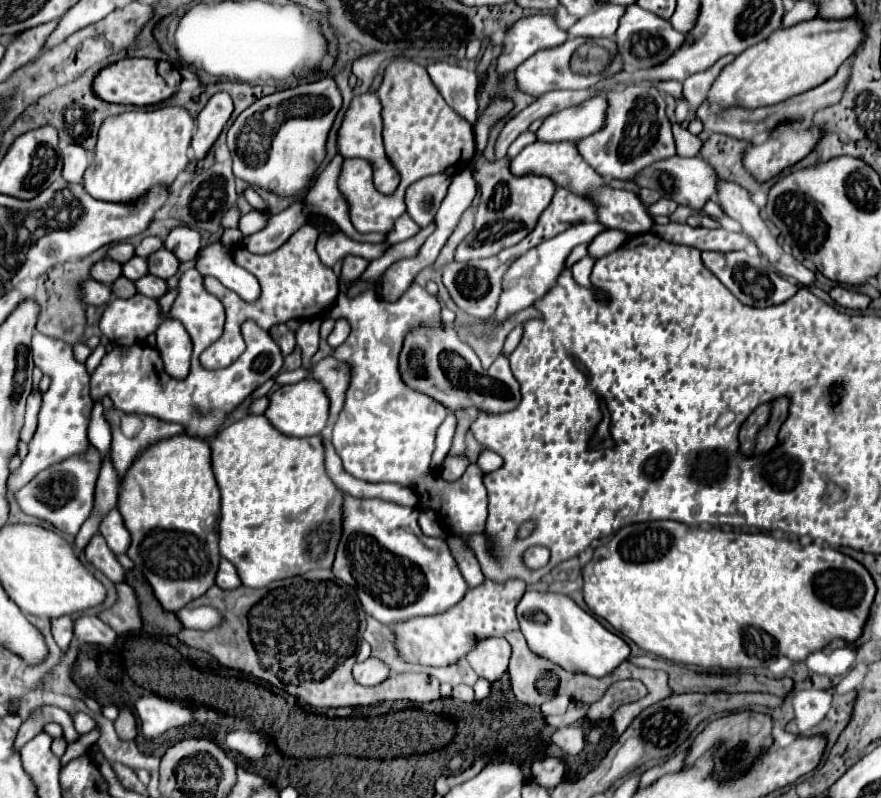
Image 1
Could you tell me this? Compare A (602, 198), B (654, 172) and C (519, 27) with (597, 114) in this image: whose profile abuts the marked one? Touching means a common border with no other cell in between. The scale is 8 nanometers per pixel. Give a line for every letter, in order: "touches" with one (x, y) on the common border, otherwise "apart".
A: touches (555, 141)
B: apart
C: apart

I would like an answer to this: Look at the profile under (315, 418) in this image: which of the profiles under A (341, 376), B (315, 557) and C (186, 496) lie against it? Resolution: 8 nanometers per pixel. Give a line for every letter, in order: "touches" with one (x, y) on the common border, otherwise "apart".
A: touches (326, 395)
B: touches (288, 434)
C: apart

